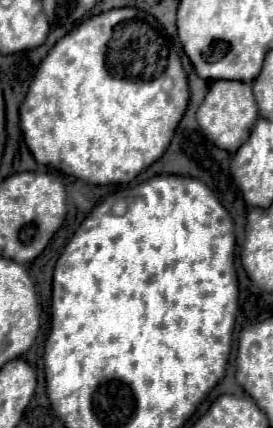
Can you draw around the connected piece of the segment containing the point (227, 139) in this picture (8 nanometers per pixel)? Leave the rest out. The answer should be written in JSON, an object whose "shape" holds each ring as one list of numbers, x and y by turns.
{"shape":[[215,81,203,101,203,105,197,111,197,123,203,129,203,133,221,149,235,153,251,133,251,127,257,121,257,101,253,97,251,83,239,83,239,81]]}

